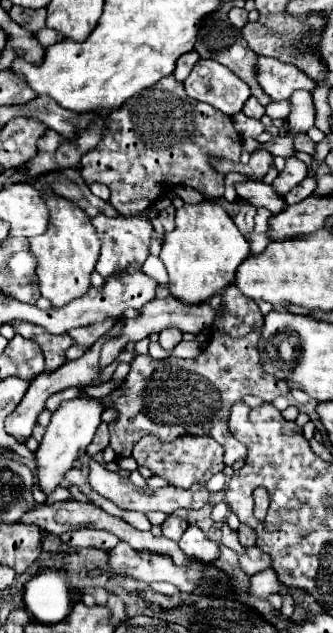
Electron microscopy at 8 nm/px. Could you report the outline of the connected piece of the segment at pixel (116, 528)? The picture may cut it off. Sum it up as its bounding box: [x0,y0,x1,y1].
[22,500,188,562]

